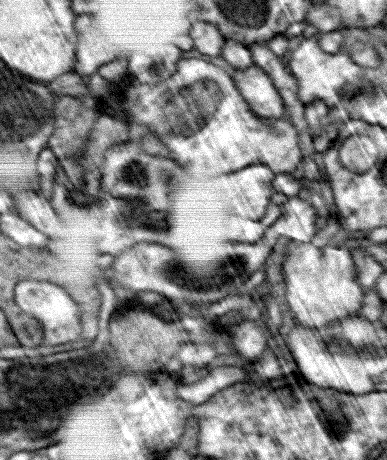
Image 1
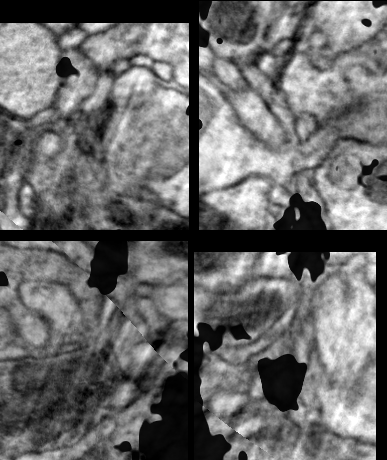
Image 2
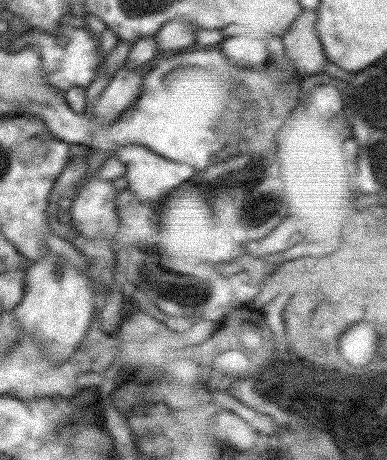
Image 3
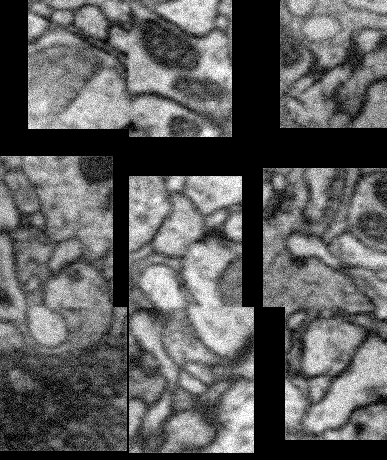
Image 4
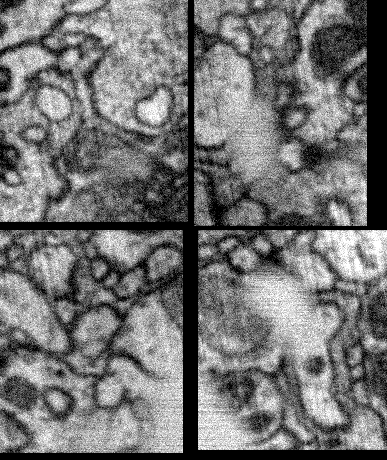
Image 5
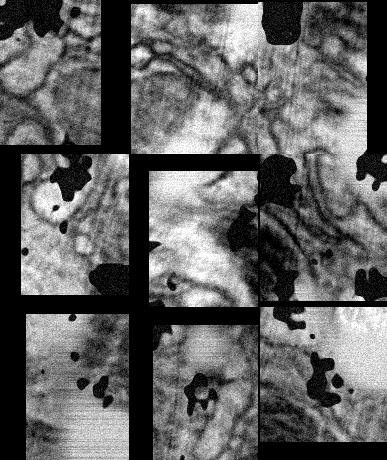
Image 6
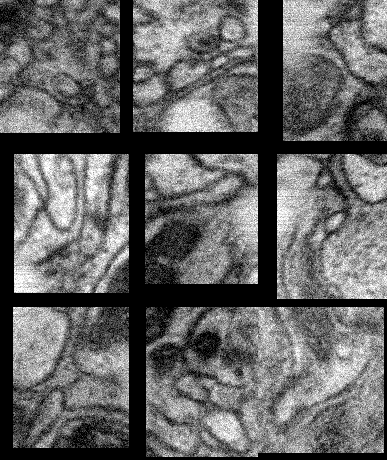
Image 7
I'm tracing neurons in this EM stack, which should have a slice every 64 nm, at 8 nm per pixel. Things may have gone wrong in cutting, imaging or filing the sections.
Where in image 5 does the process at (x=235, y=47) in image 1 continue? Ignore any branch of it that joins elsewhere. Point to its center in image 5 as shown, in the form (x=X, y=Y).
(x=132, y=282)

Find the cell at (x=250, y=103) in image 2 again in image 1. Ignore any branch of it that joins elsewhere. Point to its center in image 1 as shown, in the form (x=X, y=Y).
(x=254, y=84)

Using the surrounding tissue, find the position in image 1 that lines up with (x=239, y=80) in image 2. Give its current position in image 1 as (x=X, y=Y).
(x=250, y=65)

